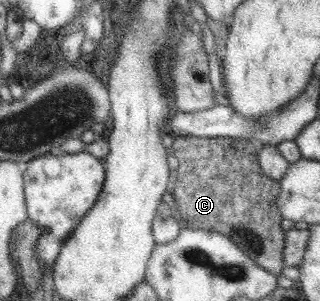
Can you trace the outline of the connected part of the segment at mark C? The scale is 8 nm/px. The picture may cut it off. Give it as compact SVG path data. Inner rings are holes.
M175 136L168 150L178 161L177 170L172 175L171 195L179 211L182 225L187 225L189 229L211 229L225 235L259 267L278 277L285 266L282 258L285 231L279 224L282 215L276 207L280 185L279 182L263 175L255 150L256 147L248 141L231 137Z

